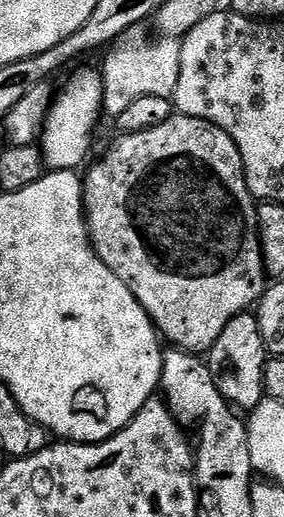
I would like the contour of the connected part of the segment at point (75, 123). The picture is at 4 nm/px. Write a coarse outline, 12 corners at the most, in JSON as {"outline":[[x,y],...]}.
{"outline":[[97,70],[55,94],[39,139],[49,170],[79,170],[104,113]]}

